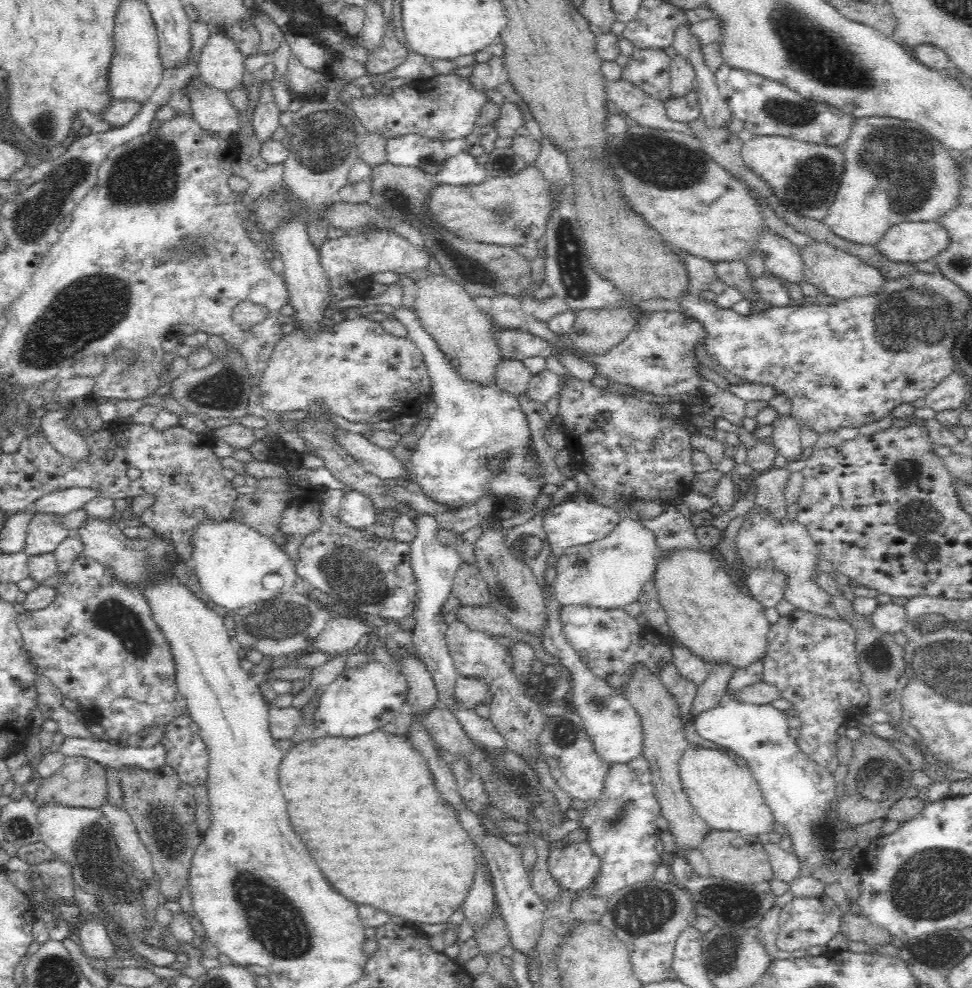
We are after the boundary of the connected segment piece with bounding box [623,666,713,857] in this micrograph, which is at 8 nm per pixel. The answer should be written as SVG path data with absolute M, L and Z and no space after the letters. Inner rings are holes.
M639 666L628 680L628 686L624 688L623 694L640 715L643 726L641 754L649 764L653 794L660 805L664 827L673 835L675 850L684 857L692 850L700 851L704 838L713 828L704 819L698 818L681 783L678 761L681 752L687 747L688 740L685 738L685 724L682 722L678 704L660 679Z

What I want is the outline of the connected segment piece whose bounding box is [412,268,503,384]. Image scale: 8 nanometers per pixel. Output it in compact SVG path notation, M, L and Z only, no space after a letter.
M424 268L424 276L413 280L416 290L414 312L418 315L422 327L434 337L446 359L454 361L460 377L482 383L496 383L495 366L503 359L495 338L493 323L488 314L484 314L475 305L473 296L462 284L452 280L448 275L434 274Z

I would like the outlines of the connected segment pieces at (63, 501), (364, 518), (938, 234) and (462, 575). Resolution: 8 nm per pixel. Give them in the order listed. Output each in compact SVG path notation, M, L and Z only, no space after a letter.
M81 487L56 490L44 494L44 497L40 496L27 509L36 513L65 515L73 510L82 509L88 500L96 496L98 496L96 491Z
M353 490L346 492L342 498L338 515L348 527L355 529L368 528L377 521L374 500L364 492Z
M935 221L898 222L875 242L878 252L894 262L931 261L950 242L949 234Z
M463 563L455 574L451 596L460 600L462 605L487 606L490 602L490 591L477 566Z

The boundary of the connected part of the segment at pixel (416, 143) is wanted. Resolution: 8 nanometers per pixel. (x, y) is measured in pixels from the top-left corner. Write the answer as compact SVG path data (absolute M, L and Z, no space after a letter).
M404 134L385 142L388 163L412 166L429 175L446 160L442 142L434 142L417 134Z

